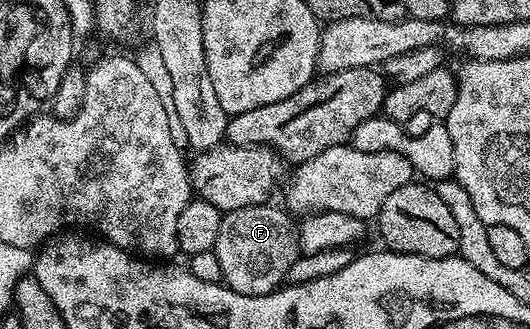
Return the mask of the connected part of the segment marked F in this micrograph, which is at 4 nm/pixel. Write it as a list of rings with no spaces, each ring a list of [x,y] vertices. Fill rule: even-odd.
[[[281,206],[245,207],[235,211],[225,212],[220,221],[220,233],[216,233],[216,261],[220,261],[222,283],[241,295],[267,295],[270,291],[277,291],[283,286],[288,269],[292,269],[292,261],[296,261],[300,254],[298,249],[298,223],[291,212]]]

